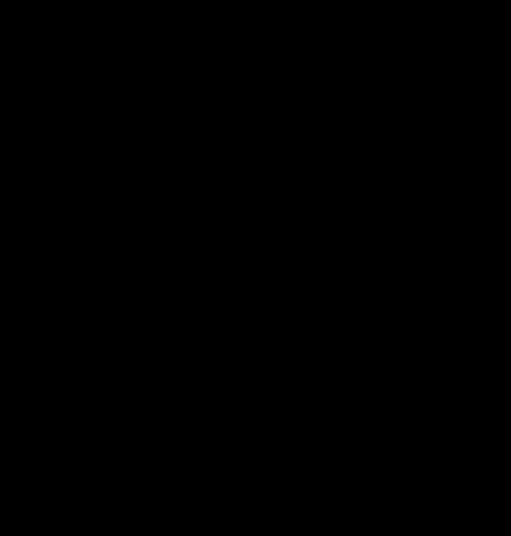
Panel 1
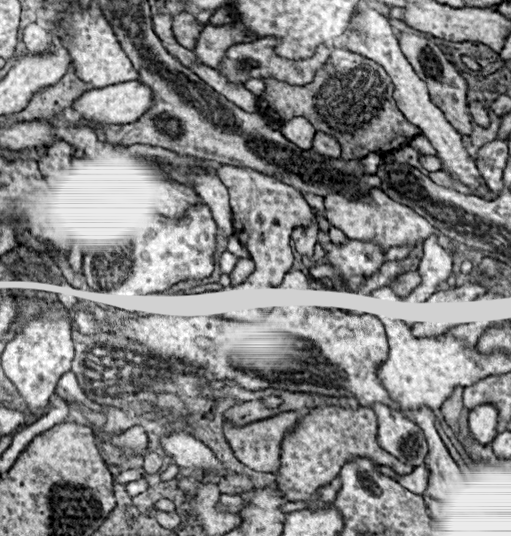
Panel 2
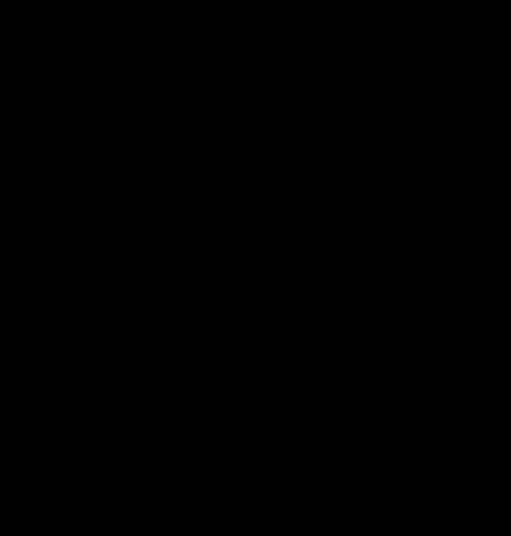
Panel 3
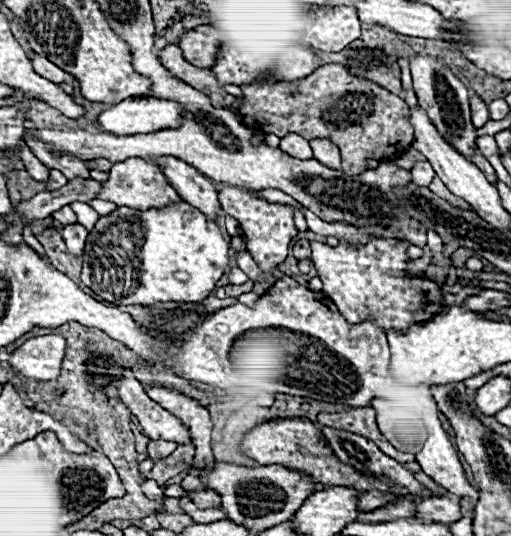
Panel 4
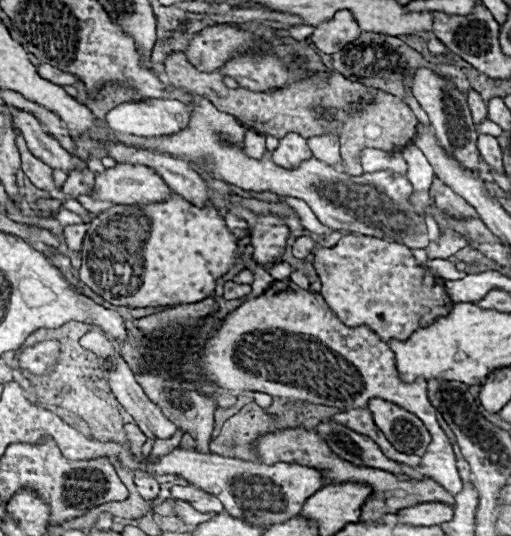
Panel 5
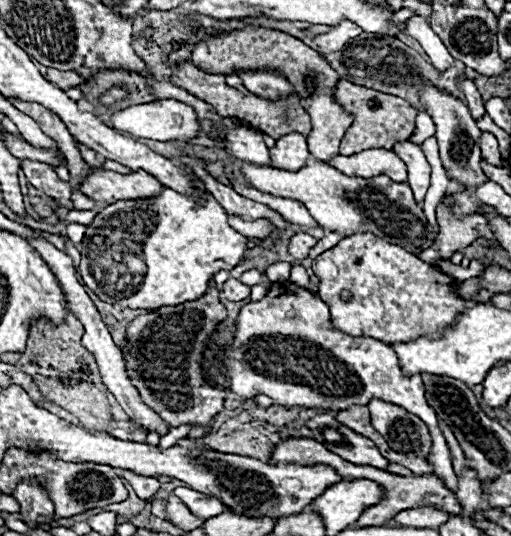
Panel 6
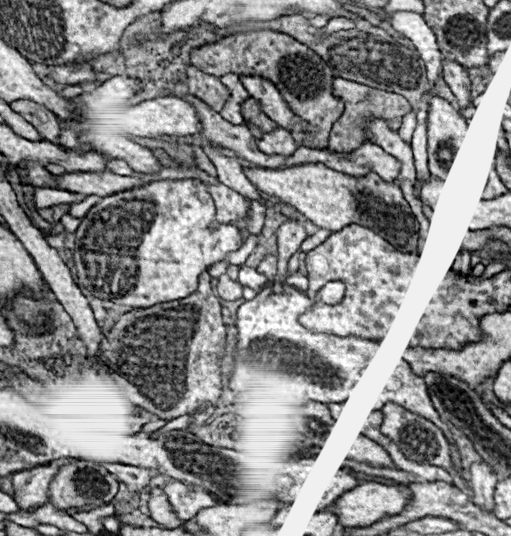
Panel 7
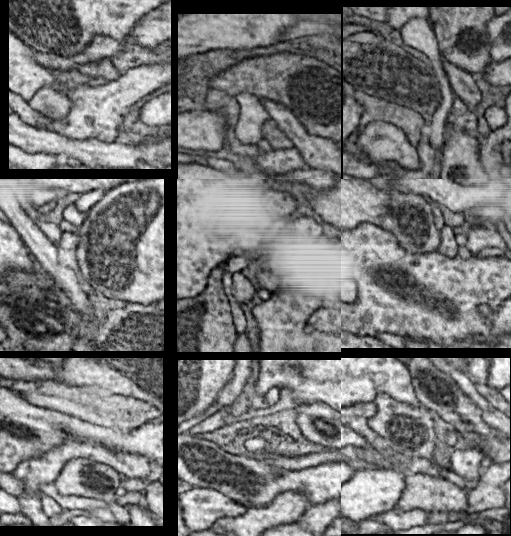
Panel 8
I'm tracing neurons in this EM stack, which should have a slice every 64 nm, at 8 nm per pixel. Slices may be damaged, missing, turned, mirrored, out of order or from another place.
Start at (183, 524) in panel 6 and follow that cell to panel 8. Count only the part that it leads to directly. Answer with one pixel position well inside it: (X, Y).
(158, 501)

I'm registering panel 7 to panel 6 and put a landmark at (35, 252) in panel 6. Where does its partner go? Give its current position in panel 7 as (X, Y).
(26, 248)

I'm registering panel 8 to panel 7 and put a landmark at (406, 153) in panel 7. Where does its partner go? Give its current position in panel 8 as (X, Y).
(421, 167)

